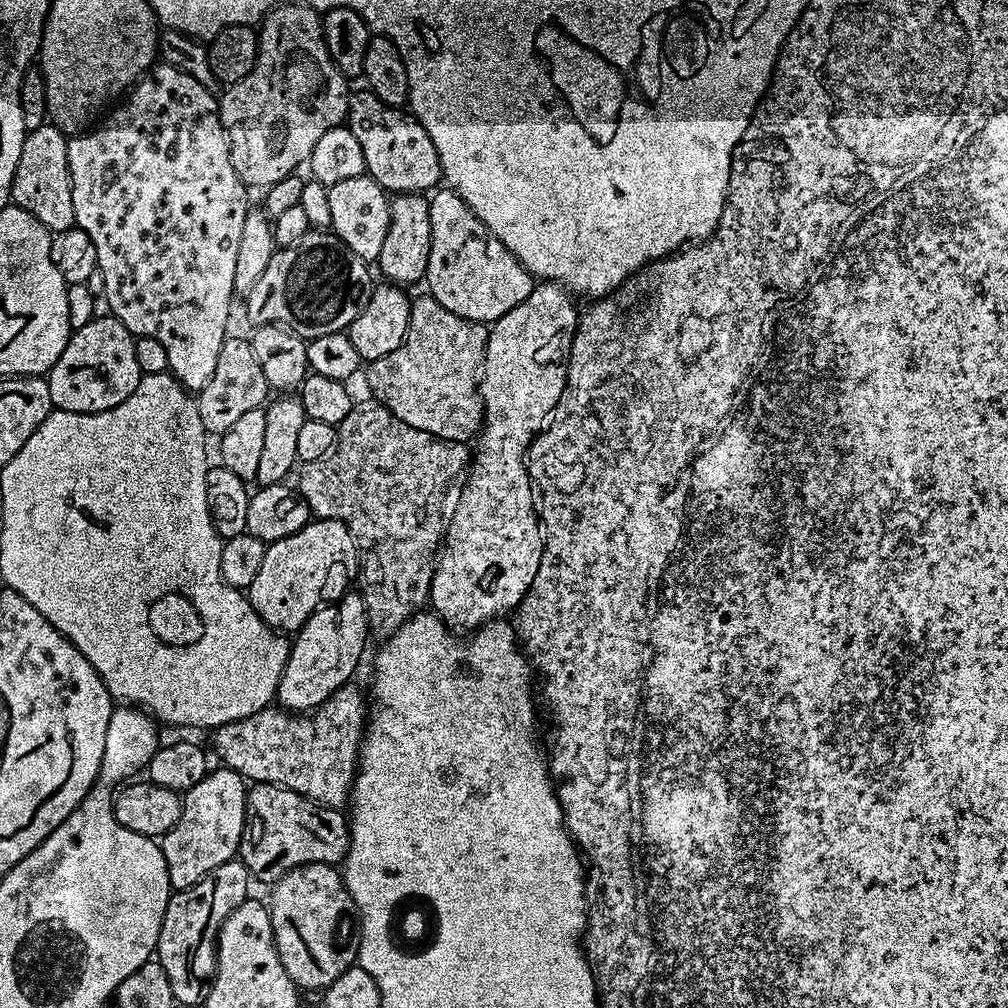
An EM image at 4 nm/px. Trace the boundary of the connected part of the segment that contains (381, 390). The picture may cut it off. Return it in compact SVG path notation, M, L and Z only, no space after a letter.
M430 294L415 297L412 300L412 309L410 310L410 322L408 329L404 335L404 340L398 346L398 350L390 350L390 354L386 354L382 358L371 361L367 365L368 368L368 388L373 397L385 404L387 408L398 418L402 418L402 422L406 422L406 426L414 426L418 430L428 432L432 436L440 436L444 440L453 440L459 444L471 441L473 437L480 431L480 425L483 423L484 407L480 401L480 389L478 387L478 373L484 363L484 347L488 341L488 324L479 324L477 320L467 320L458 314L454 314L450 310L446 310L446 306L442 306Z

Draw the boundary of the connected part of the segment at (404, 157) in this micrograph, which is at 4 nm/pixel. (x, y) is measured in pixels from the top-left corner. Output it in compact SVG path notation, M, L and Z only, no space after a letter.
M361 90L361 92L353 91L348 97L348 114L346 117L346 127L348 127L354 134L354 138L358 138L358 143L362 146L362 158L366 158L366 172L367 175L373 176L379 184L384 187L385 192L389 194L424 194L429 190L427 188L435 189L441 183L442 173L440 171L440 155L438 150L434 150L434 142L430 138L430 134L423 126L418 123L416 117L412 115L411 111L404 108L395 108L394 106L386 106L386 102L382 102L382 98L375 96L373 92Z

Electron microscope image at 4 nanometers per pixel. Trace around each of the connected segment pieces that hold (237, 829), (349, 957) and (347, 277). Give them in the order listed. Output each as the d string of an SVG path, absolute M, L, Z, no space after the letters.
M227 766L209 771L189 792L183 793L180 817L162 837L166 866L173 889L189 888L199 882L214 866L233 859L239 853L244 833L244 798L246 781Z
M303 864L290 870L271 885L271 897L266 907L274 930L278 958L297 989L329 988L338 974L357 963L355 943L350 942L345 948L336 945L336 927L344 911L353 907L352 895L346 890L339 867Z
M310 230L298 242L294 242L285 248L277 247L276 252L270 258L266 271L262 278L254 282L254 290L246 294L248 300L249 325L258 324L285 324L290 326L305 341L314 338L322 338L322 334L334 334L349 328L362 314L366 302L370 302L374 279L369 261L358 258L354 250L350 250L331 230Z

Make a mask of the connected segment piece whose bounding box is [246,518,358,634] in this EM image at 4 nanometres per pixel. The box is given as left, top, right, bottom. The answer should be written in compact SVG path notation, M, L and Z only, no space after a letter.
M312 518L308 524L302 526L297 533L290 534L280 541L269 543L264 549L262 567L259 568L254 582L246 589L246 595L252 609L272 628L281 634L295 634L310 618L310 614L321 607L324 596L324 587L332 576L335 568L344 572L355 573L358 568L358 553L356 543L350 530L340 520L322 520Z

